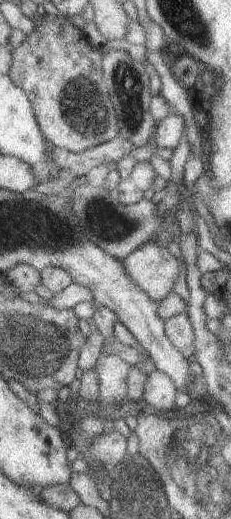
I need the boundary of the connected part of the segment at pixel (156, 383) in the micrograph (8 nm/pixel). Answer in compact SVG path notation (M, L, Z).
M150 372L146 382L144 382L144 392L142 392L142 400L150 406L154 406L156 410L172 410L174 406L174 394L178 390L174 388L172 380L164 374L164 372Z

